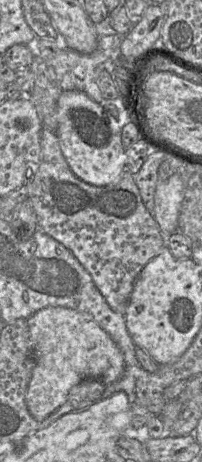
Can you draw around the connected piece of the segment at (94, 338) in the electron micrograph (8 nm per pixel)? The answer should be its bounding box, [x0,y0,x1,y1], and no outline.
[27,307,124,420]

